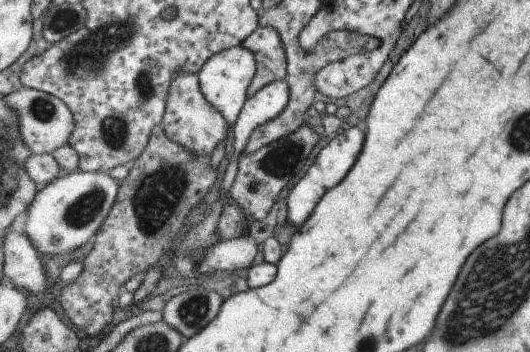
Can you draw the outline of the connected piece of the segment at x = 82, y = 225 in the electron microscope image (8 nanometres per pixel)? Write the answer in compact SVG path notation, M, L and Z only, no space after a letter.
M79 169L40 187L27 210L24 232L43 256L59 256L85 246L110 215L121 186L112 172L86 173Z

